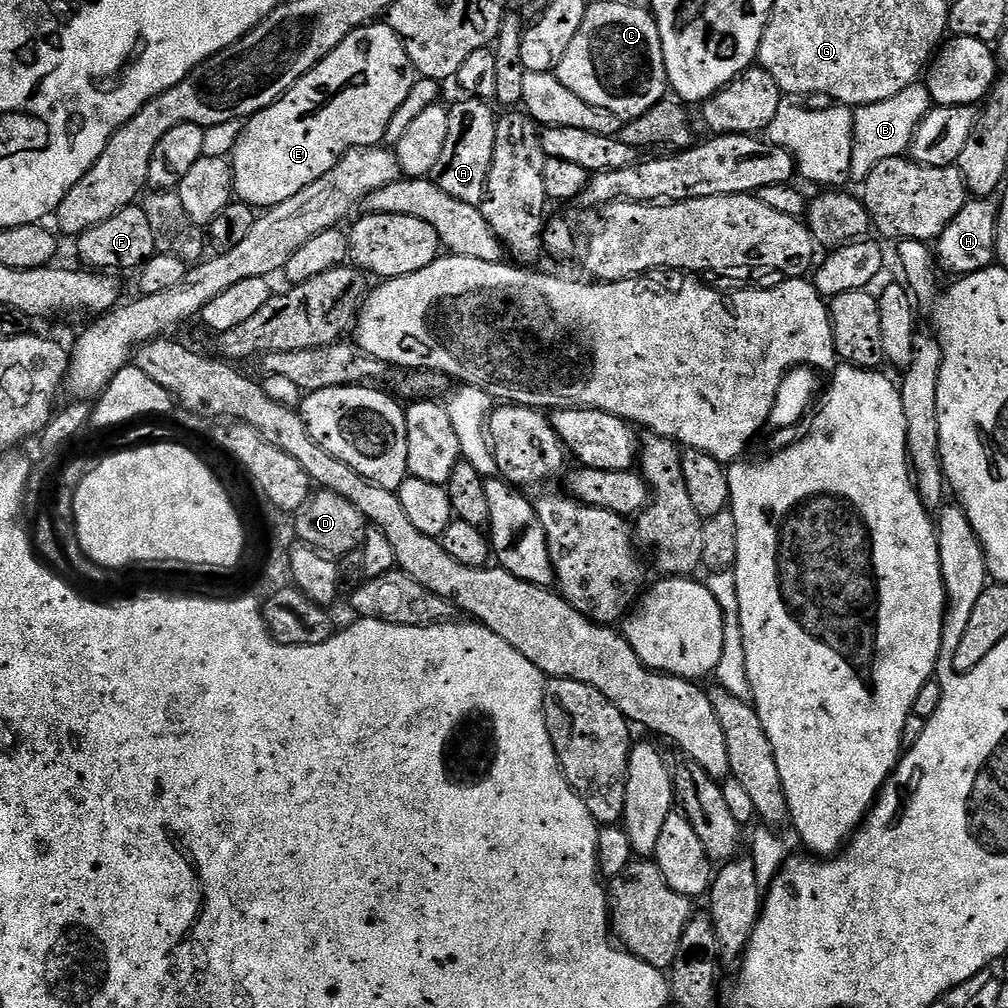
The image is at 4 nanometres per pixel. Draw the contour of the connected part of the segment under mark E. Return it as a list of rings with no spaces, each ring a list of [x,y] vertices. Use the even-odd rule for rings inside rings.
[[[373,22],[362,28],[355,28],[335,50],[326,54],[326,58],[322,58],[322,62],[315,64],[290,91],[279,96],[274,103],[266,106],[262,111],[255,112],[254,115],[248,117],[236,143],[236,148],[230,157],[232,190],[235,199],[239,203],[249,204],[251,208],[257,210],[273,208],[278,206],[278,202],[286,202],[286,198],[294,198],[294,194],[298,194],[298,190],[306,190],[306,186],[310,186],[310,182],[318,182],[318,178],[322,178],[322,174],[330,171],[350,150],[377,147],[383,141],[386,130],[390,126],[390,118],[394,118],[394,114],[398,114],[398,106],[402,106],[402,102],[406,102],[406,97],[410,95],[410,90],[416,85],[417,79],[418,73],[416,67],[410,62],[410,54],[406,54],[406,46],[400,41],[398,34],[394,34],[394,30],[388,23]]]

